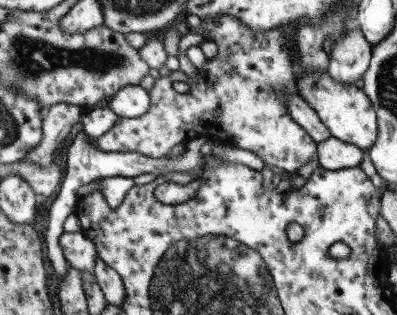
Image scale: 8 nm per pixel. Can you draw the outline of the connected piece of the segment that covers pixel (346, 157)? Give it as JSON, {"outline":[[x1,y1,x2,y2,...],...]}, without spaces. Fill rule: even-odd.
{"outline":[[330,137,316,144,318,166,326,170,340,170,358,167,362,161,362,151,352,143]]}

